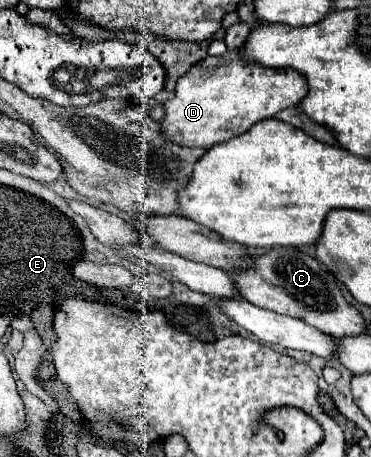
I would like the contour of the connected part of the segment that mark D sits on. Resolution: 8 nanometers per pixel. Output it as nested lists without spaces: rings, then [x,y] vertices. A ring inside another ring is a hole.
[[[237,50],[227,52],[223,56],[209,56],[199,64],[191,66],[191,70],[177,80],[175,96],[163,102],[165,116],[159,122],[159,134],[165,140],[183,148],[209,148],[215,142],[225,142],[233,136],[247,132],[259,120],[271,118],[285,108],[297,106],[305,94],[307,94],[307,84],[303,76],[299,76],[299,72],[295,70],[271,70],[253,64],[243,64],[243,60],[239,60]]]

